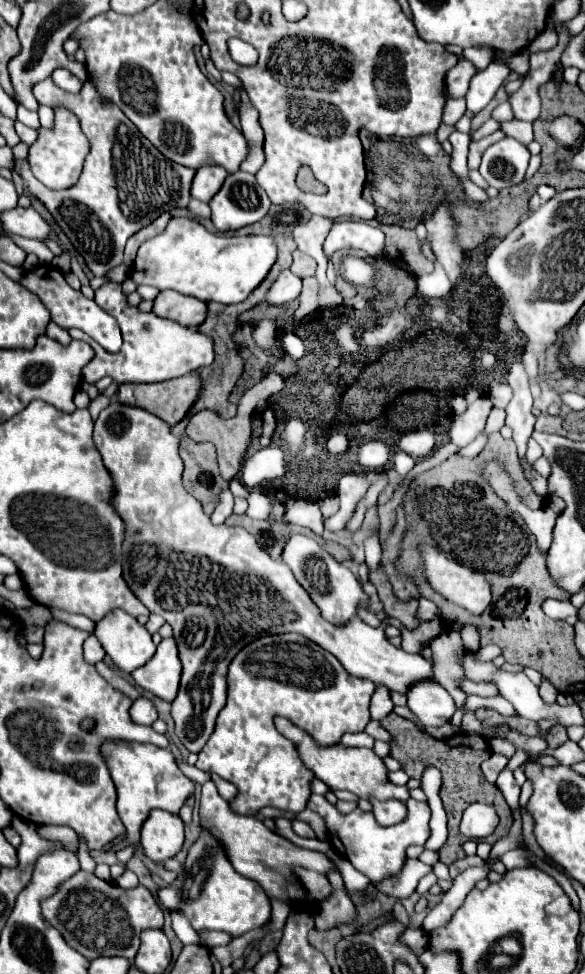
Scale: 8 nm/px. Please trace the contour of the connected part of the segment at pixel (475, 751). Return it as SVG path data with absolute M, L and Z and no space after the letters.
M390 712L382 722L380 722L388 732L390 736L394 738L394 742L390 744L390 756L396 758L400 764L402 764L402 770L410 776L410 778L422 778L424 770L428 766L436 766L440 772L442 772L442 788L440 788L440 798L444 802L444 810L448 814L448 842L444 844L444 848L440 850L440 860L444 864L452 864L454 860L462 858L464 856L464 850L462 850L462 844L466 842L466 836L460 834L458 830L458 822L462 818L462 812L468 804L472 802L482 802L482 804L494 804L494 810L500 818L500 824L496 826L494 834L486 838L486 842L494 844L496 840L504 838L512 826L512 812L502 796L502 792L494 786L494 784L488 784L484 778L480 778L480 764L490 758L492 750L490 750L490 744L484 736L480 734L456 734L454 738L450 740L434 740L432 736L420 732L410 720Z

